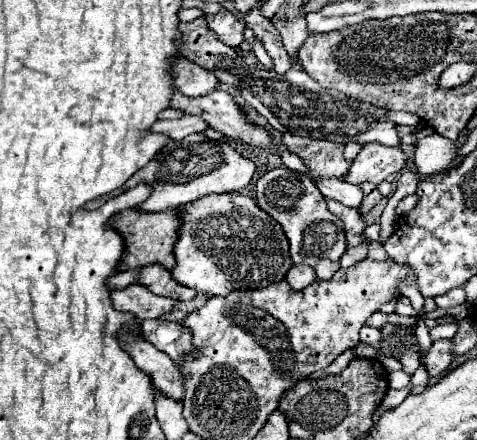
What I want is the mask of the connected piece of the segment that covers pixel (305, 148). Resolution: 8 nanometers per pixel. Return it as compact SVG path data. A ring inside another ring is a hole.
M290 132L282 136L282 144L296 152L318 178L340 178L348 170L348 162L344 160L344 144L292 136Z

